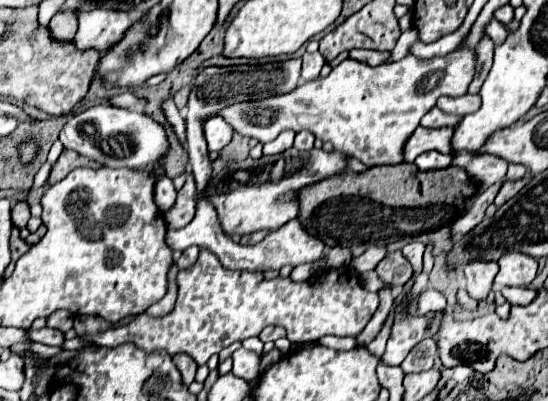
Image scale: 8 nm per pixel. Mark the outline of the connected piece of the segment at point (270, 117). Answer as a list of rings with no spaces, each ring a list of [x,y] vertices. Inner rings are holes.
[[[469,47],[427,61],[405,55],[397,63],[377,67],[345,59],[325,79],[303,83],[285,95],[235,103],[215,115],[223,117],[235,133],[255,137],[261,143],[273,141],[283,129],[307,129],[321,141],[331,141],[337,151],[363,161],[367,167],[399,165],[403,163],[403,147],[411,131],[419,127],[421,117],[435,107],[441,95],[459,97],[467,93],[473,75],[475,49]]]

